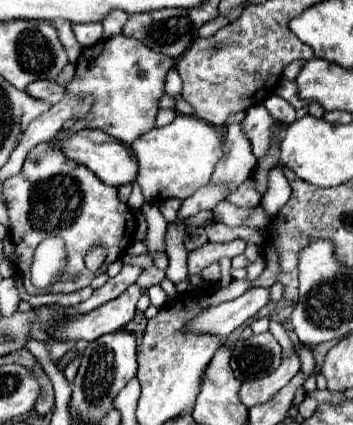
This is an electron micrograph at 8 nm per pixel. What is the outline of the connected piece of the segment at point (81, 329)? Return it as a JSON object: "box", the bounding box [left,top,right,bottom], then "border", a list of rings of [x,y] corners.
{"box":[38,284,142,340],"border":[[[132,284],[122,296],[102,304],[98,310],[92,310],[86,316],[72,318],[70,322],[52,322],[50,312],[42,306],[38,308],[40,322],[48,334],[60,340],[96,340],[104,334],[122,330],[136,312],[136,302],[142,296],[142,288]]]}

